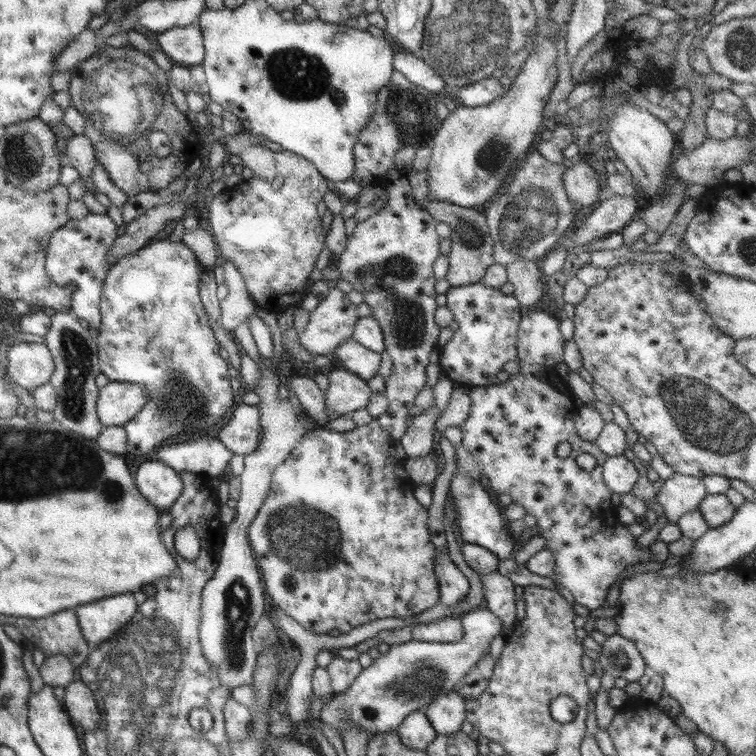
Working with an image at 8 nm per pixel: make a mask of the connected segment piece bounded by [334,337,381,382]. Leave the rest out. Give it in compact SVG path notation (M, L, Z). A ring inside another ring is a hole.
M352 337L338 346L334 354L340 366L366 382L376 376L380 370L381 354L362 347Z

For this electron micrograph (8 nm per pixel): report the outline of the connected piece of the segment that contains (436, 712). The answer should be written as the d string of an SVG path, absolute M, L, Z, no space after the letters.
M454 688L438 695L425 713L438 733L456 733L466 720L465 698Z

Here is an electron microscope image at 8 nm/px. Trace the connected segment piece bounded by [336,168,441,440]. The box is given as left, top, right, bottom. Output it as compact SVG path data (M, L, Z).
M397 168L389 172L389 180L386 188L389 194L389 201L386 208L374 213L368 219L356 225L354 232L347 235L346 250L340 254L339 264L336 266L341 278L350 280L353 288L358 292L368 294L364 298L366 304L373 310L371 314L381 326L384 334L386 352L392 357L392 375L385 379L386 388L384 396L388 398L388 411L378 417L378 424L392 438L399 439L407 431L408 411L414 406L414 399L426 385L426 367L430 364L431 352L439 348L438 338L440 329L435 321L435 312L439 307L436 303L436 277L432 268L436 258L440 256L441 238L437 233L437 220L420 206L412 193L412 185L407 175Z

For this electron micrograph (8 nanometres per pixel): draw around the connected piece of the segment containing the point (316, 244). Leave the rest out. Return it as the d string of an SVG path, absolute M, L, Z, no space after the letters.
M247 134L226 135L224 146L235 159L250 168L254 174L236 187L214 195L208 210L210 230L218 245L219 263L231 262L244 279L247 291L257 308L264 308L278 316L284 308L300 304L308 295L308 280L316 276L316 260L324 244L326 236L322 229L321 218L318 217L318 202L330 189L330 183L307 158L287 150L274 152L268 147L260 146Z

